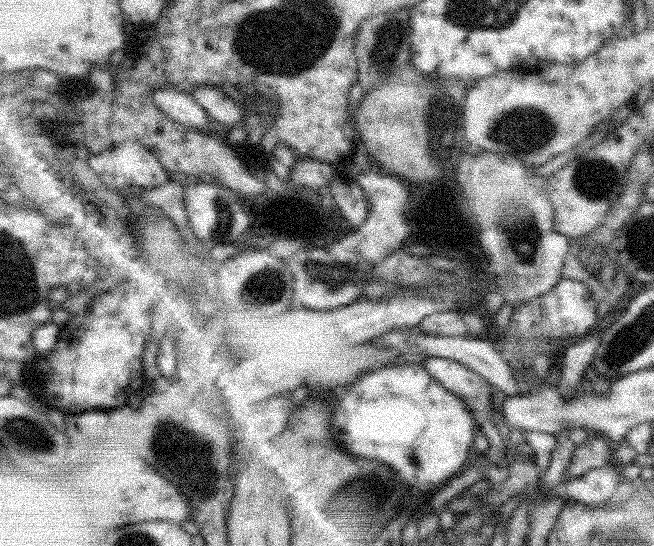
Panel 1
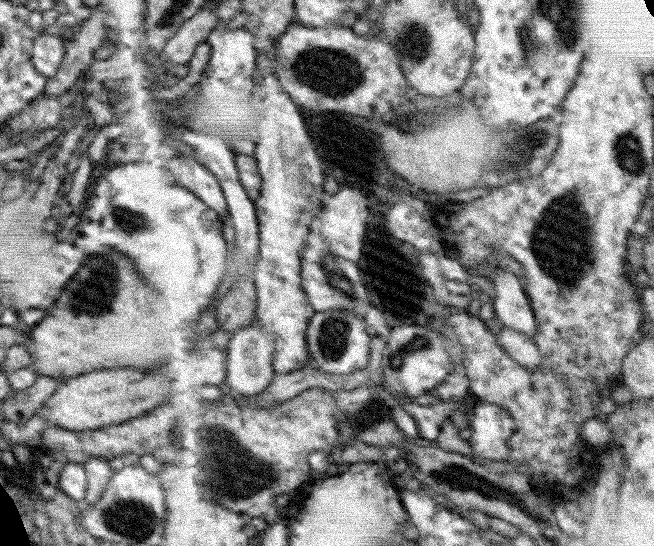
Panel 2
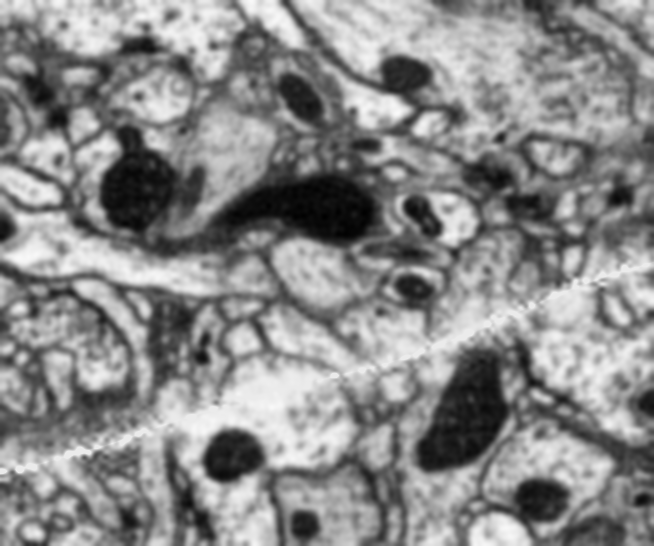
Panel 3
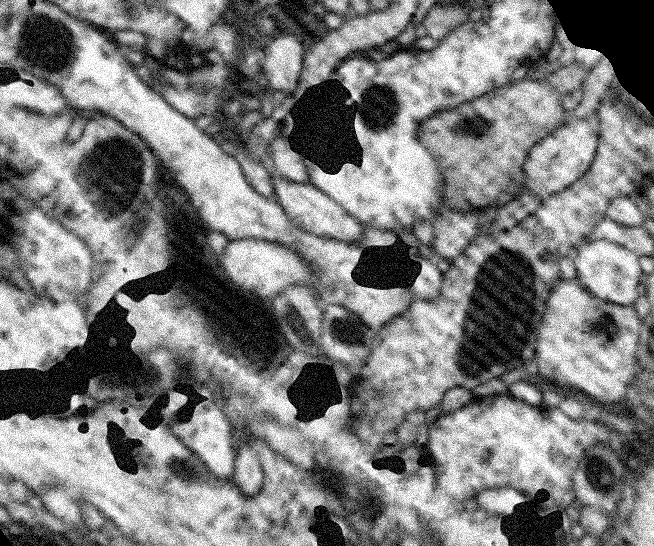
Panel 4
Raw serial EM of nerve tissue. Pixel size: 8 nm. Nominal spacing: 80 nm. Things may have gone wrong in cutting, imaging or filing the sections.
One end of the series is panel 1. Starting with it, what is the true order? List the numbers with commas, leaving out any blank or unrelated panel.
1, 2, 4, 3

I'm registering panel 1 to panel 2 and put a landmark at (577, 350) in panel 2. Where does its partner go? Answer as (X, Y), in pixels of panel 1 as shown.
(177, 62)

